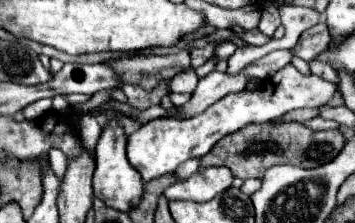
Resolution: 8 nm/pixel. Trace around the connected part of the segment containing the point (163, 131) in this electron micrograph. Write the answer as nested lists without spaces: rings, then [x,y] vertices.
[[[288,64],[286,68],[278,70],[272,80],[264,80],[254,92],[248,92],[248,90],[232,92],[230,96],[218,100],[206,112],[202,112],[194,118],[150,120],[148,124],[140,126],[128,138],[128,146],[126,146],[128,160],[140,172],[142,180],[150,182],[152,178],[174,172],[188,158],[208,154],[218,140],[244,128],[246,124],[262,124],[262,122],[274,120],[294,108],[318,108],[318,106],[326,104],[328,100],[332,100],[336,90],[338,90],[338,86],[334,82],[328,82],[316,74],[302,74],[292,64]]]

